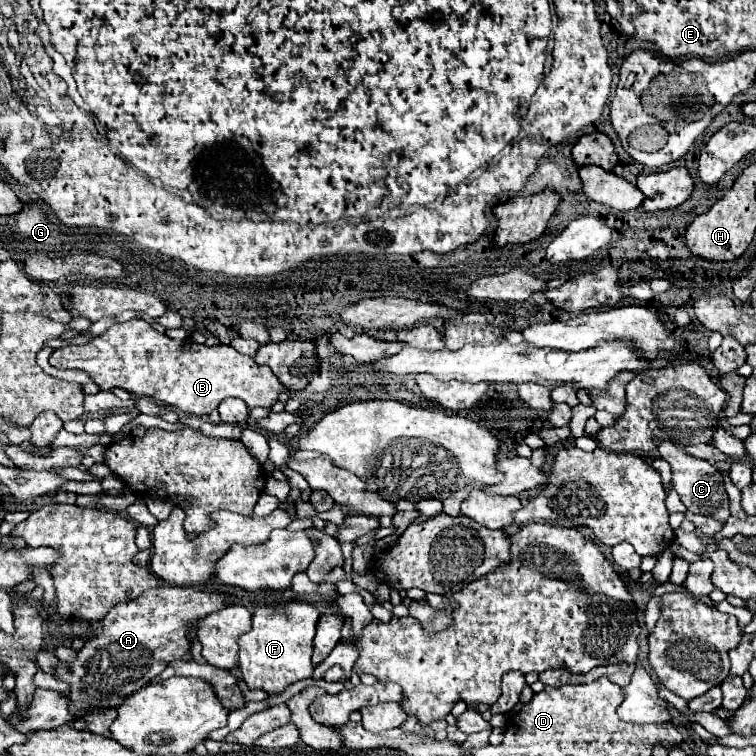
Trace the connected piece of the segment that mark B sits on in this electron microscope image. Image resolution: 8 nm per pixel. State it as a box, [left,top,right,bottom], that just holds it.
[49,319,285,415]

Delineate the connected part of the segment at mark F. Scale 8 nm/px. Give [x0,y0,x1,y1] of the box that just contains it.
[239,601,319,695]

